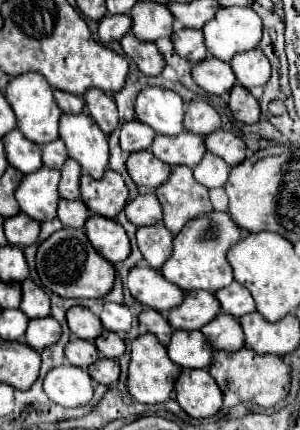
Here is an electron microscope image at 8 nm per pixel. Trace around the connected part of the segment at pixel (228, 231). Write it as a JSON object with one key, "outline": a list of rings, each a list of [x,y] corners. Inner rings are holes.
{"outline":[[[208,212],[192,218],[184,228],[174,236],[172,256],[162,266],[162,274],[166,280],[174,282],[182,290],[208,290],[216,292],[234,282],[232,266],[226,260],[228,250],[242,240],[242,228],[230,218],[228,212]]]}

